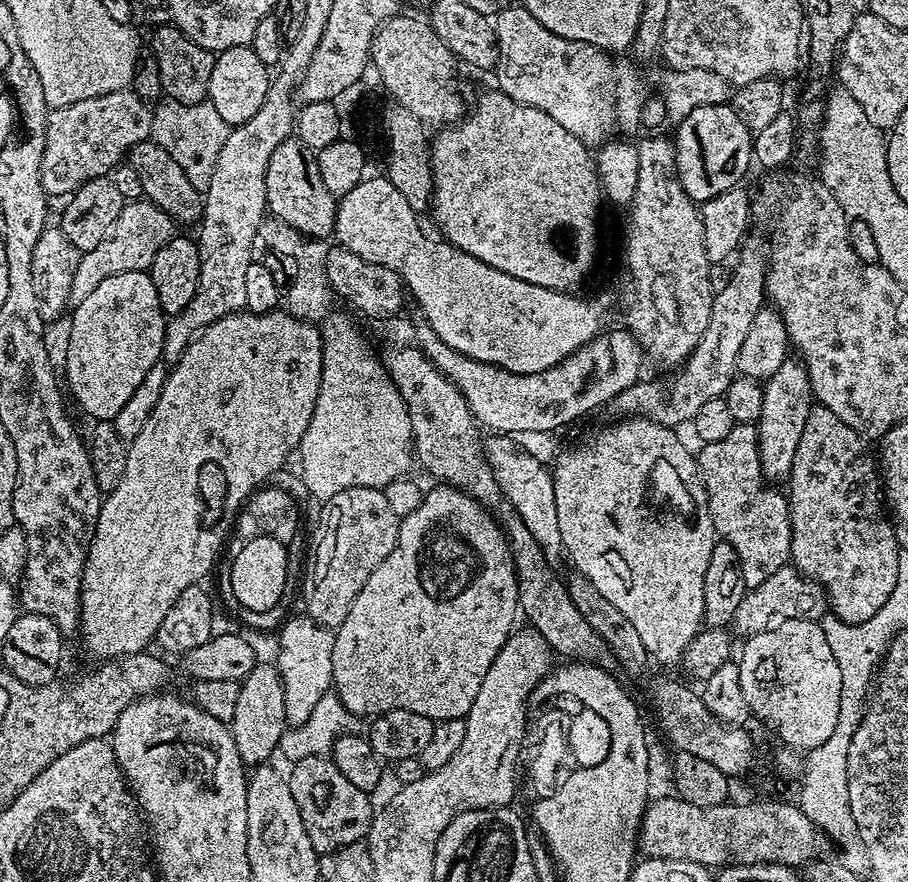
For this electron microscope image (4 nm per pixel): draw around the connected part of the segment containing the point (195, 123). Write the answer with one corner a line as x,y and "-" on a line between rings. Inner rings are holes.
165,99
155,105
152,114
151,139
178,166
182,166
182,174
190,178
190,186
194,186
201,194
208,191
210,178
214,178
214,166
218,162
218,154
222,154
222,146
226,142
230,125
222,122
218,110
210,103
183,104
177,100

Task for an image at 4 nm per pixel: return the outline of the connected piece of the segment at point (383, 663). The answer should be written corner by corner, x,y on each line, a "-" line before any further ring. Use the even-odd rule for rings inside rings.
432,486
423,493
421,504
413,513
403,517
400,522
400,533
394,550
370,574
366,586
354,598
354,606
350,606
350,614
346,614
346,622
342,622
335,629
336,641
334,642
334,670
332,671
332,683
334,691
340,697
340,701
346,706
346,710
353,717
368,716
375,718
383,712
389,712
395,708
410,710
414,714
422,714
434,722
448,719
463,720
467,717
470,706
474,706
474,698
482,686
482,678
486,678
486,670
490,670
490,662
502,650
502,646
512,635
514,625
518,620
518,588
516,586
516,571
512,565
512,551
508,548
508,538
504,535
499,523
494,519
493,513
484,505
479,504
473,496
468,496
460,489
451,486

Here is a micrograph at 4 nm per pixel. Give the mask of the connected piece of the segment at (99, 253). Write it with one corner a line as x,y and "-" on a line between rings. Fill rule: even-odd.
147,198
125,203
124,208
118,214
118,218
114,218
114,226
110,226
110,230
106,230
102,242
98,242
98,246
94,246
94,250
81,255
78,262
78,271
74,273
74,286
70,286
69,305
80,304
82,298
88,297
101,282
106,282
106,278
114,278
114,274
148,272
154,262
154,254
158,254
158,250
162,250
162,246
166,246
166,242
177,235
177,232
177,221
164,213
158,205
151,204

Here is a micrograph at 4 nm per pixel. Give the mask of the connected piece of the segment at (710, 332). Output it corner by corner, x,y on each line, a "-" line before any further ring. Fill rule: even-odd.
749,235
735,257
730,284
722,293
713,295
710,322
706,322
706,330
688,359
669,375
672,376
669,380
641,378
622,390
622,394
612,400
611,411
616,411
620,418
643,418
676,430
679,424
691,422
694,414
698,414
698,409
710,402
710,398
723,396
737,375
738,350
742,350
742,342
746,342
754,314
765,307
769,259
769,245

